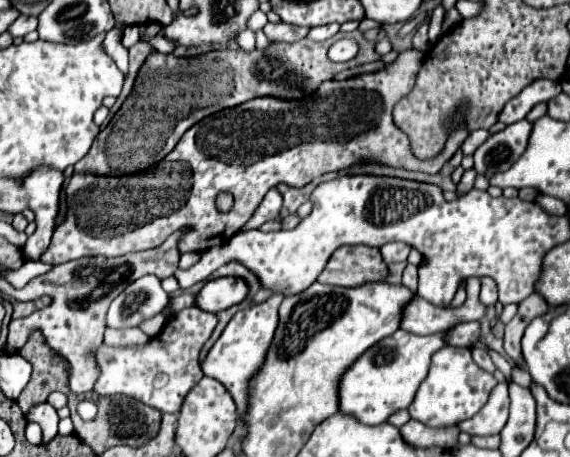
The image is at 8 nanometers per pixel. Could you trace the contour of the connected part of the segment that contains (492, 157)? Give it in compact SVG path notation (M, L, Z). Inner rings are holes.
M521 119L513 125L507 125L503 131L489 135L489 139L473 153L475 171L485 177L507 171L525 151L529 133L531 123L527 119Z

